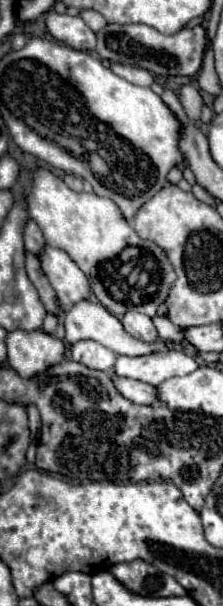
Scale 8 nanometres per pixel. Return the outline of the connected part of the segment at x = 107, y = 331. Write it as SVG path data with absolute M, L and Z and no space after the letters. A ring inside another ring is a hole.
M79 301L75 305L71 305L67 311L65 311L65 317L63 317L63 325L65 325L65 339L69 343L77 343L81 339L93 339L93 341L99 341L103 343L105 347L109 347L113 353L117 355L145 355L145 353L151 353L151 351L161 351L161 349L167 349L167 345L163 345L161 341L155 341L155 343L143 343L143 341L137 341L133 339L121 325L121 321L109 313L103 305L99 303L93 303L93 301Z

